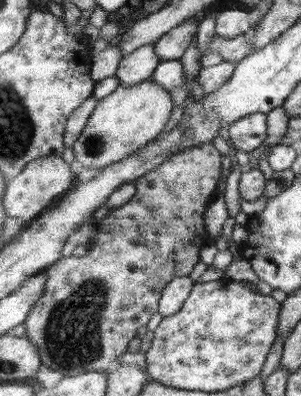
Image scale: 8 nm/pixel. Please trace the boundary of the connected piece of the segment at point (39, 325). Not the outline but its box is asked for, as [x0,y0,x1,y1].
[25,142,221,376]

